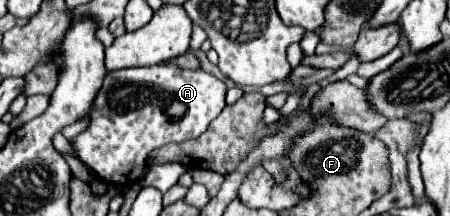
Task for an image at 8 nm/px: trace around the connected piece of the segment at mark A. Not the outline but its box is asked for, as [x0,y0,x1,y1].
[73,63,227,185]

